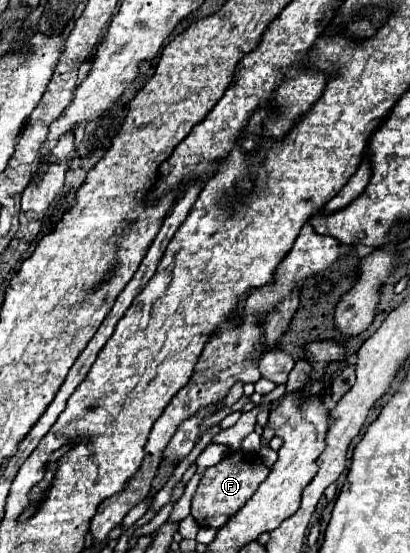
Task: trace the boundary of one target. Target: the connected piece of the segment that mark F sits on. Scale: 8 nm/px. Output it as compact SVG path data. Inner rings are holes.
M245 450L229 452L217 466L207 468L203 472L203 478L191 500L191 516L197 520L199 526L211 526L211 528L223 526L225 520L229 520L233 512L237 512L255 494L255 490L267 478L267 474L269 468L263 464L257 452L245 452Z

